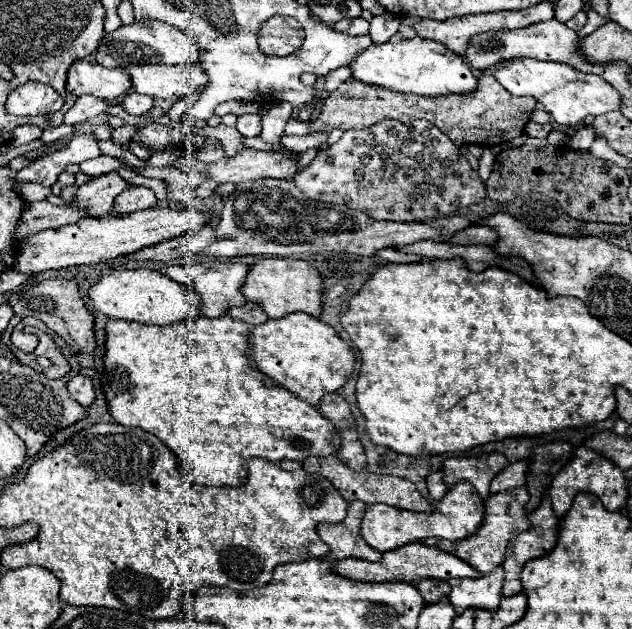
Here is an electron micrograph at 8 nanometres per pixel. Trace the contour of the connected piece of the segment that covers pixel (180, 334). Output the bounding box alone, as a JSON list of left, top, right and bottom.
[102,313,340,487]

